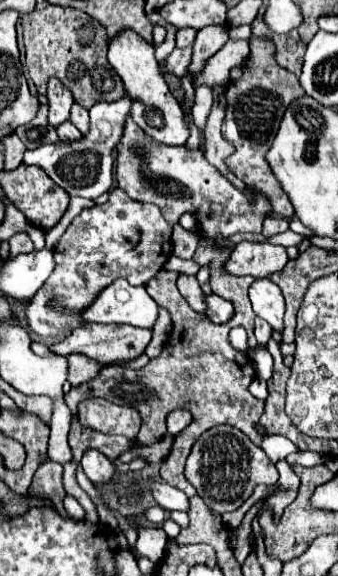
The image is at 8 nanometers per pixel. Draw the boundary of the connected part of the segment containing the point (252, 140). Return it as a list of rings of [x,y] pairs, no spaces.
[[[251,36],[249,44],[251,56],[243,66],[243,76],[231,82],[225,90],[227,106],[223,136],[235,146],[235,154],[229,158],[229,170],[249,188],[265,194],[269,198],[269,204],[273,206],[273,212],[277,214],[277,210],[289,210],[289,198],[281,190],[281,186],[277,186],[277,180],[273,178],[273,172],[265,162],[265,150],[269,148],[269,142],[273,140],[287,106],[293,104],[297,98],[305,96],[305,92],[301,90],[299,78],[277,64],[275,44],[271,38]]]

